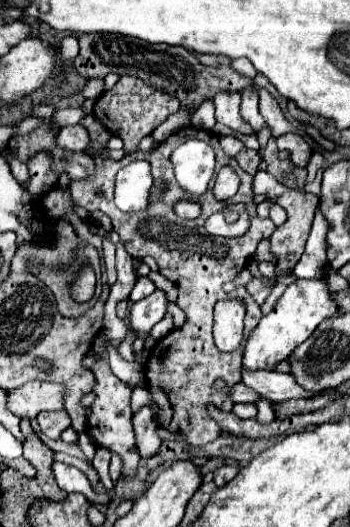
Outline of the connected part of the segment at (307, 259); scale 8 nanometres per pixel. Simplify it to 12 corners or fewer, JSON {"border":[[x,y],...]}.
{"border":[[317,207],[305,253],[293,273],[315,279],[327,269],[327,219]]}

